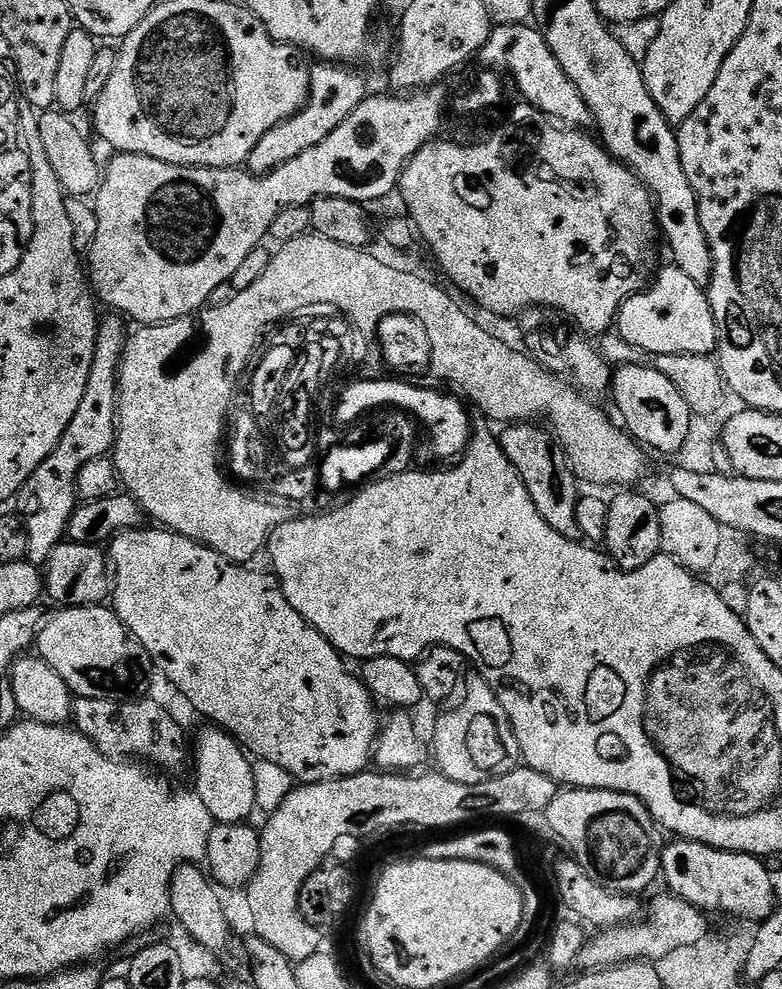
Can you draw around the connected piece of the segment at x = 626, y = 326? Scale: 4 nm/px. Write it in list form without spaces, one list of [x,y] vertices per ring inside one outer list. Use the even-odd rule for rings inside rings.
[[[667,266],[660,273],[655,273],[654,279],[643,290],[630,296],[621,306],[620,313],[616,316],[615,331],[620,331],[620,336],[632,348],[641,348],[649,352],[652,358],[662,354],[702,354],[712,356],[718,348],[716,335],[716,319],[712,317],[712,307],[708,301],[707,291],[701,285],[694,283],[682,270],[675,266]]]

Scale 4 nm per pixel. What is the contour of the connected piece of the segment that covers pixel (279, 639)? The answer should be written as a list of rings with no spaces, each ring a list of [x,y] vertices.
[[[145,526],[143,528],[135,528],[129,532],[122,532],[112,537],[110,541],[110,547],[107,549],[106,555],[110,561],[111,567],[114,569],[114,583],[110,588],[110,604],[116,613],[116,617],[128,627],[128,633],[139,642],[146,651],[148,651],[148,658],[153,669],[156,668],[181,692],[182,695],[188,699],[188,704],[196,712],[201,712],[205,716],[205,721],[211,722],[215,727],[223,728],[225,732],[229,732],[233,738],[235,738],[240,747],[247,750],[253,757],[259,758],[260,760],[268,760],[271,762],[272,767],[282,766],[282,770],[286,770],[291,774],[293,781],[299,782],[300,784],[317,784],[320,780],[330,780],[333,778],[339,778],[342,776],[357,776],[359,772],[365,771],[369,767],[370,761],[374,756],[374,745],[378,735],[378,720],[376,724],[376,708],[377,705],[374,703],[374,697],[364,683],[360,681],[359,675],[355,671],[352,672],[347,668],[345,657],[341,656],[336,651],[336,647],[328,641],[322,634],[318,634],[318,630],[314,630],[314,626],[310,626],[306,622],[306,618],[302,618],[302,614],[298,614],[298,610],[294,610],[294,606],[290,606],[290,602],[286,602],[284,592],[280,588],[280,585],[275,575],[269,574],[267,571],[264,572],[251,572],[251,567],[245,566],[240,562],[233,562],[227,560],[225,556],[220,556],[214,551],[213,548],[208,548],[204,544],[199,544],[196,540],[191,540],[189,536],[183,536],[177,532],[169,532],[167,528],[163,526]]]

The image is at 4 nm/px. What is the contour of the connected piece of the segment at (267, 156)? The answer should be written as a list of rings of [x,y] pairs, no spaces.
[[[327,62],[315,66],[317,68],[313,67],[310,72],[310,90],[303,108],[290,119],[274,126],[274,130],[262,134],[262,142],[250,150],[246,168],[252,175],[270,174],[278,170],[278,166],[290,162],[290,158],[298,158],[298,154],[306,154],[306,150],[318,146],[322,138],[330,138],[330,134],[334,134],[334,130],[338,130],[338,126],[342,126],[342,122],[346,122],[346,118],[350,118],[350,114],[354,114],[356,107],[369,95],[370,88],[364,85],[364,80],[356,73],[359,71],[355,67]]]

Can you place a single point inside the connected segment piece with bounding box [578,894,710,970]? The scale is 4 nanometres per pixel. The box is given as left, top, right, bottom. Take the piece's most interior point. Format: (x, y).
(672, 922)

